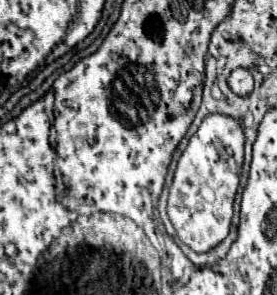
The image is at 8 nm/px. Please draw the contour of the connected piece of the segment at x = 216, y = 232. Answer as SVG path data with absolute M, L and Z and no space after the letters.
M208 115L190 137L190 143L174 173L168 197L168 217L180 237L196 253L206 253L226 239L232 221L234 197L240 185L244 161L244 133L238 119L228 115Z

